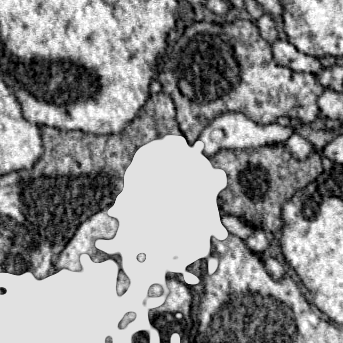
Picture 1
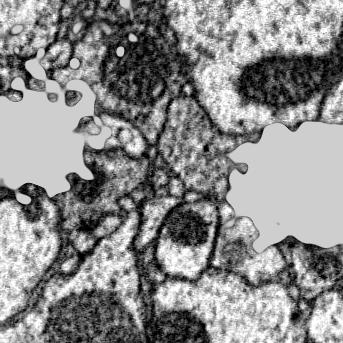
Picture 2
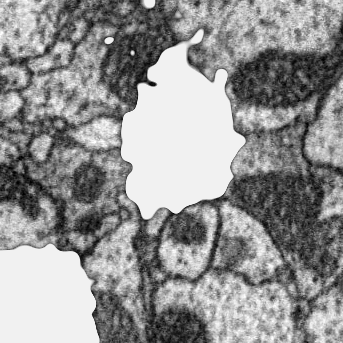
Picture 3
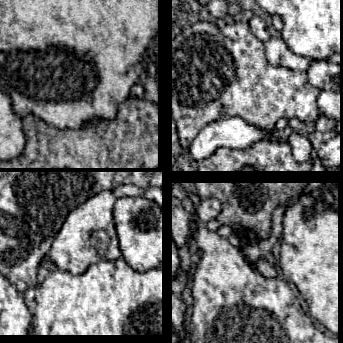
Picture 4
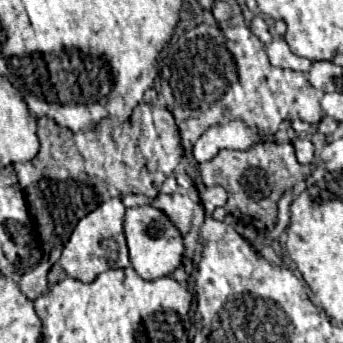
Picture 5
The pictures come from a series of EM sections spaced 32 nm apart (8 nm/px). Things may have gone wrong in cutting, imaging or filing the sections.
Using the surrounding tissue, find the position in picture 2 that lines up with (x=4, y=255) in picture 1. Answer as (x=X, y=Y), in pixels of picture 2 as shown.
(x=338, y=255)

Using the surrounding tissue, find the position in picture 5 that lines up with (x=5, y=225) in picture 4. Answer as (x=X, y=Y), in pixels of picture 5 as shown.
(x=15, y=234)

